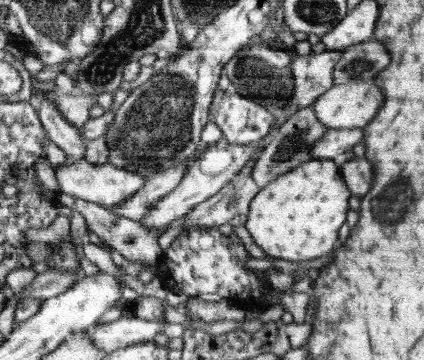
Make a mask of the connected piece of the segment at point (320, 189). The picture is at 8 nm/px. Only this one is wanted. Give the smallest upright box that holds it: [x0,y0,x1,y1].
[245,159,349,262]

